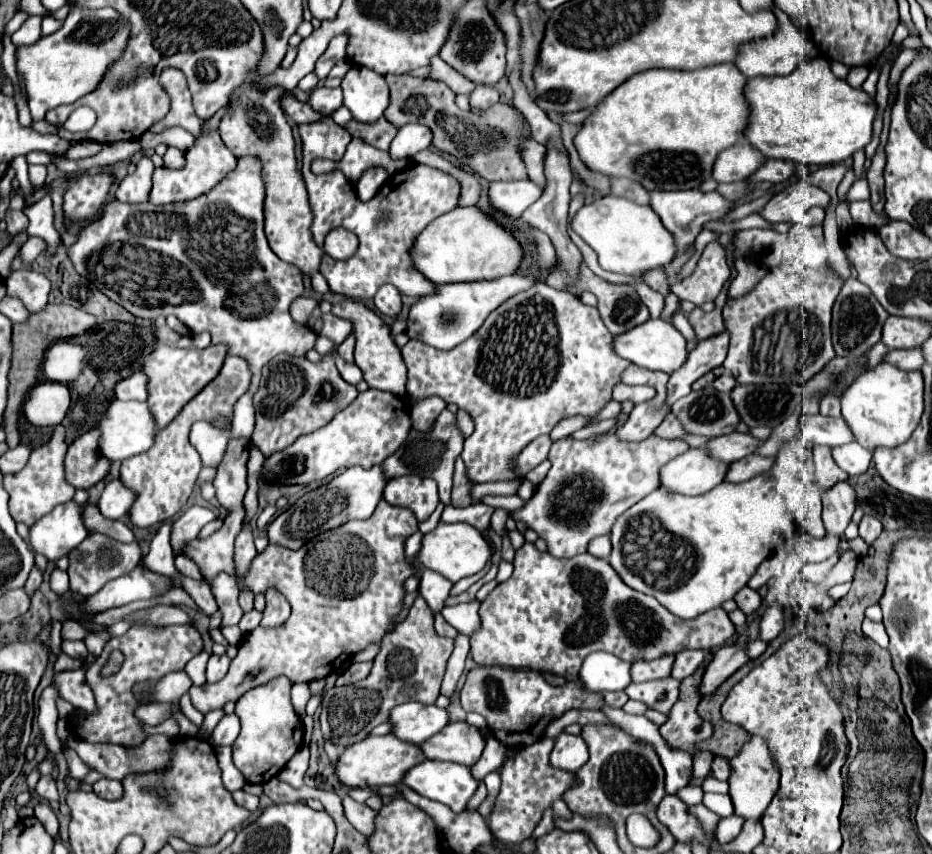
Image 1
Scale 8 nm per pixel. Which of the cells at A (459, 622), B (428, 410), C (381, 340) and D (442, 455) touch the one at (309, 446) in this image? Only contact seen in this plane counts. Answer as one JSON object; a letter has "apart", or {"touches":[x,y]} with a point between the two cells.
{"A":"apart","B":{"touches":[409,417]},"C":{"touches":[385,391]},"D":{"touches":[397,448]}}

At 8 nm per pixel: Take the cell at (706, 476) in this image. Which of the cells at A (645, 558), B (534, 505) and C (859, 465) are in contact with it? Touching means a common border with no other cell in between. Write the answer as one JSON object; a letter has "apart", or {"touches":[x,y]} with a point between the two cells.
{"A":{"touches":[690,495]},"B":{"touches":[666,463]},"C":"apart"}

